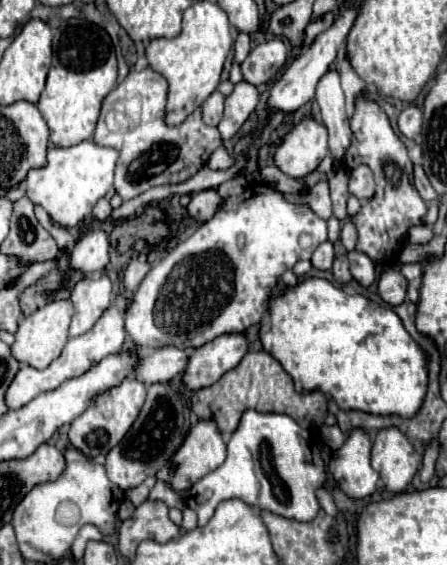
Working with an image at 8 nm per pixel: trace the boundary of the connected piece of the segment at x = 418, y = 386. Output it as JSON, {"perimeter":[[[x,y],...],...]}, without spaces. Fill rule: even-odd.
{"perimeter":[[[305,279],[297,287],[287,289],[285,295],[277,295],[269,305],[269,315],[271,323],[263,325],[259,331],[261,343],[293,377],[297,391],[319,389],[321,393],[331,395],[343,411],[355,409],[409,419],[421,409],[429,381],[429,357],[407,333],[393,309],[381,307],[359,293],[345,293],[325,279]]]}

